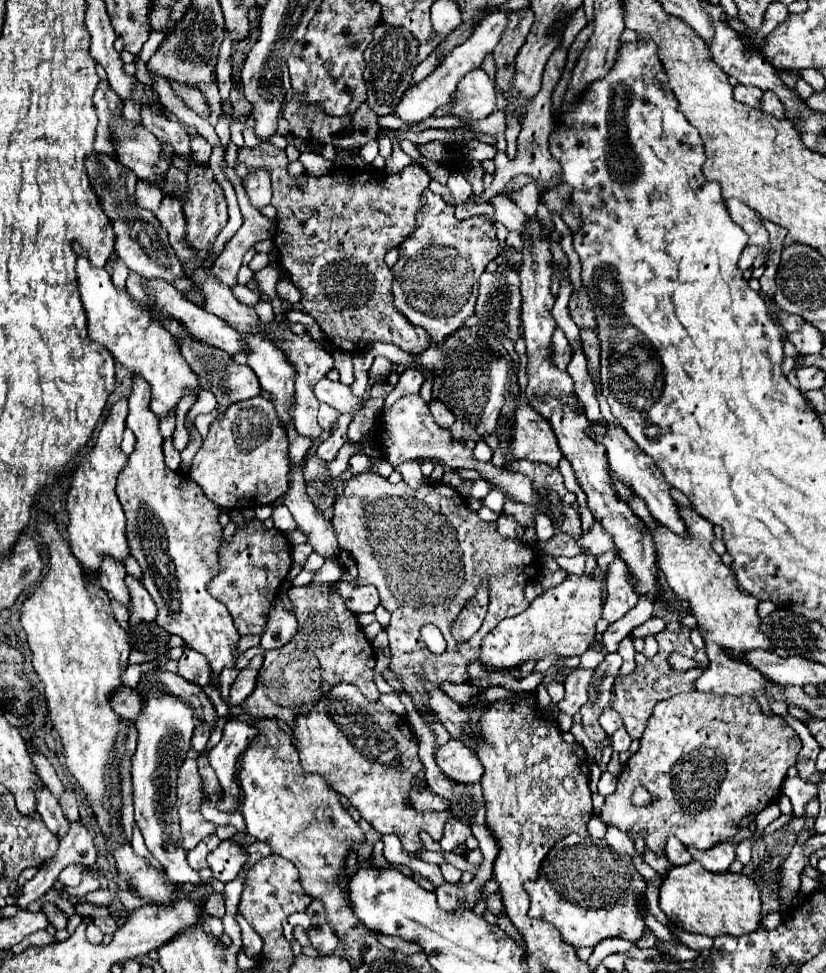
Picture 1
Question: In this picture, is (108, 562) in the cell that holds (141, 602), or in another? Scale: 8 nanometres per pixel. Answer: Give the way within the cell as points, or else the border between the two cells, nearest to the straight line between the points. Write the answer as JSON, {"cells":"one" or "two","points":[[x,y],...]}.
{"cells":"two","points":[[127,574],[125,578],[125,584],[128,585],[131,596],[130,613]]}

